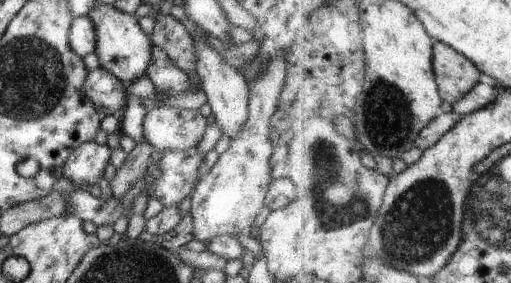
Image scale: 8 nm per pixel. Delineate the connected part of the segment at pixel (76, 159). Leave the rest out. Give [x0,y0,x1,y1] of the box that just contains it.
[62,140,109,185]

